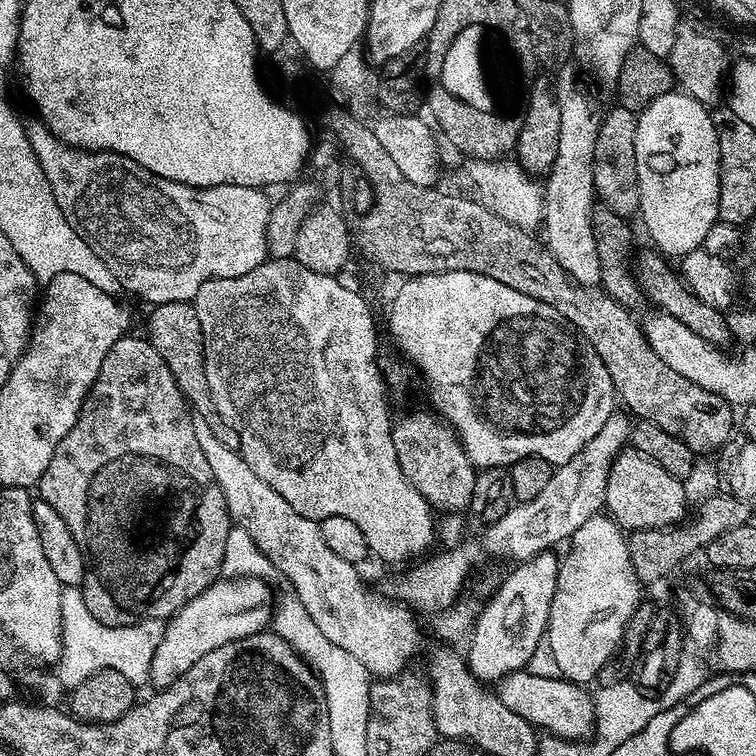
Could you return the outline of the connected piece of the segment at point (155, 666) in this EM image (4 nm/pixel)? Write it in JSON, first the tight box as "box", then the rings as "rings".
{"box":[148,576,274,689],"rings":[[[258,576],[217,578],[193,600],[187,600],[164,624],[158,650],[154,650],[154,658],[150,662],[148,680],[156,683],[157,689],[167,688],[179,676],[186,674],[202,654],[210,654],[210,650],[218,650],[218,646],[226,646],[226,642],[231,640],[241,640],[265,631],[274,616],[274,599],[268,583],[267,579]]]}

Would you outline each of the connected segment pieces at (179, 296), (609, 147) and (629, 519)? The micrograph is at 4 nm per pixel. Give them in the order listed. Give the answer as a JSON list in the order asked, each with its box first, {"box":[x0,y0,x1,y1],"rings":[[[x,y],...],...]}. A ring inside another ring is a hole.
[{"box":[27,123,270,306],"rings":[[[35,123],[27,125],[28,141],[66,222],[70,222],[72,229],[91,244],[94,254],[106,262],[110,274],[118,278],[125,293],[133,292],[149,300],[152,306],[183,300],[192,302],[202,282],[250,274],[250,270],[269,259],[270,203],[261,189],[233,184],[198,188],[195,184],[174,182],[154,175],[138,166],[138,162],[128,156],[119,156],[117,152],[73,148],[59,140],[44,123]]]},{"box":[594,107,640,218],"rings":[[[610,107],[603,113],[603,120],[594,142],[594,186],[599,203],[605,204],[614,214],[632,218],[640,211],[638,178],[635,174],[634,136],[637,113],[631,108]]]},{"box":[604,450,685,530],"rings":[[[625,450],[617,456],[606,482],[604,502],[613,520],[624,530],[638,528],[666,528],[685,519],[685,485],[676,480],[658,462],[646,458],[641,452]]]}]

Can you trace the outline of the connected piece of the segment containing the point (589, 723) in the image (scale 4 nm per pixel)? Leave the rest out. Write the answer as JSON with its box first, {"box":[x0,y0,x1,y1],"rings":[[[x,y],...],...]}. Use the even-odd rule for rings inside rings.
{"box":[498,670,596,741],"rings":[[[526,670],[512,672],[498,684],[501,702],[537,729],[562,740],[583,741],[596,731],[596,701],[587,687],[563,678],[538,678]]]}

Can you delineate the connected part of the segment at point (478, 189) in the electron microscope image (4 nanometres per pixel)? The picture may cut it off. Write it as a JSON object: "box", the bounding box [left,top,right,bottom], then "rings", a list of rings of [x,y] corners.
{"box":[464,158,544,230],"rings":[[[472,158],[464,168],[464,180],[469,184],[471,195],[487,206],[498,218],[506,218],[519,228],[536,230],[544,218],[544,197],[542,188],[512,158]]]}

